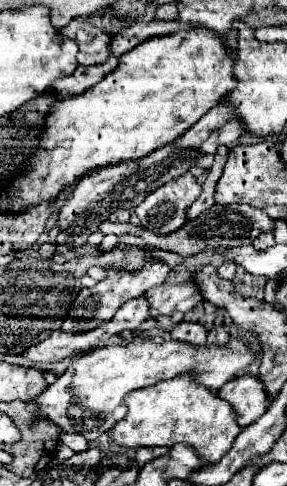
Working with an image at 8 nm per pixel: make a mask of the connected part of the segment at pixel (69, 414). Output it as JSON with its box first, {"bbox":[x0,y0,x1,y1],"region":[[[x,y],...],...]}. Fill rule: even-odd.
{"bbox":[33,339,255,441],"region":[[[233,339],[227,347],[193,347],[181,341],[165,341],[161,345],[151,341],[131,341],[127,345],[107,343],[71,361],[67,371],[59,375],[53,385],[49,385],[39,397],[33,399],[37,405],[33,417],[47,419],[65,433],[79,433],[87,441],[97,441],[125,413],[123,399],[127,393],[185,373],[197,375],[197,383],[215,389],[233,379],[239,369],[249,367],[253,359],[255,353],[241,339]],[[73,407],[83,407],[85,411]]]}

